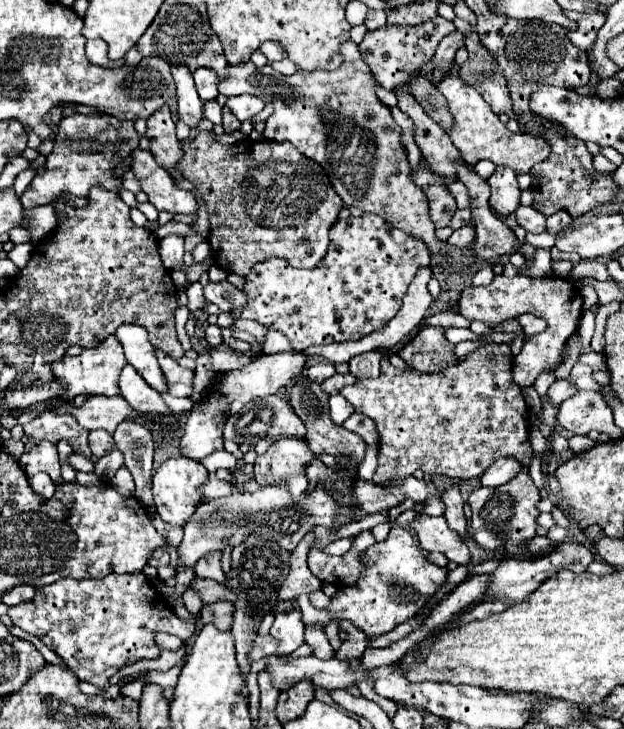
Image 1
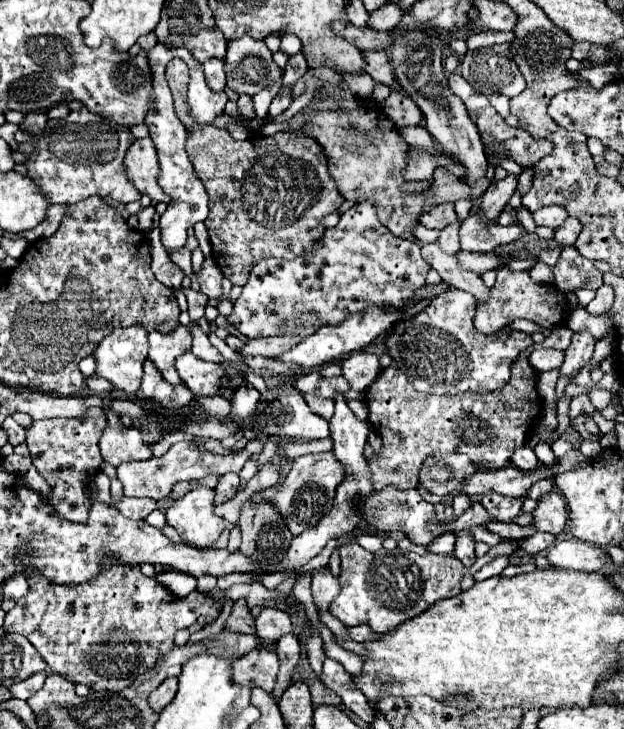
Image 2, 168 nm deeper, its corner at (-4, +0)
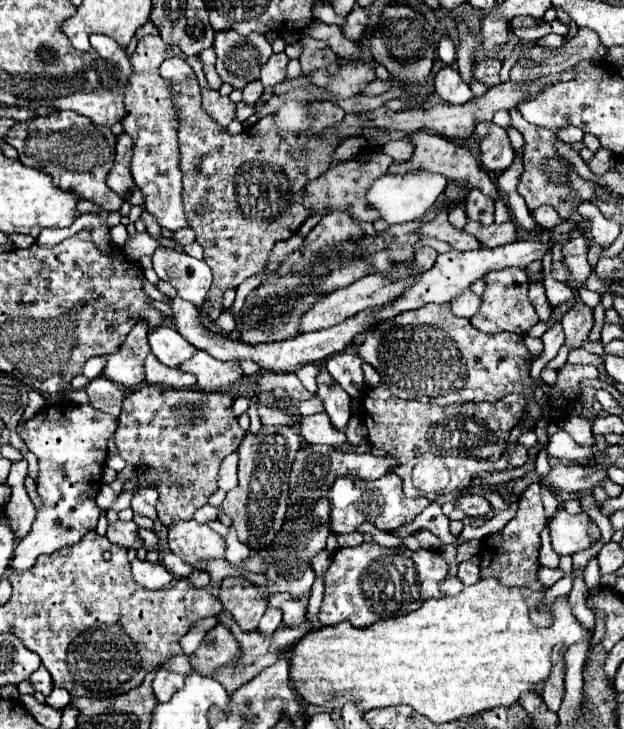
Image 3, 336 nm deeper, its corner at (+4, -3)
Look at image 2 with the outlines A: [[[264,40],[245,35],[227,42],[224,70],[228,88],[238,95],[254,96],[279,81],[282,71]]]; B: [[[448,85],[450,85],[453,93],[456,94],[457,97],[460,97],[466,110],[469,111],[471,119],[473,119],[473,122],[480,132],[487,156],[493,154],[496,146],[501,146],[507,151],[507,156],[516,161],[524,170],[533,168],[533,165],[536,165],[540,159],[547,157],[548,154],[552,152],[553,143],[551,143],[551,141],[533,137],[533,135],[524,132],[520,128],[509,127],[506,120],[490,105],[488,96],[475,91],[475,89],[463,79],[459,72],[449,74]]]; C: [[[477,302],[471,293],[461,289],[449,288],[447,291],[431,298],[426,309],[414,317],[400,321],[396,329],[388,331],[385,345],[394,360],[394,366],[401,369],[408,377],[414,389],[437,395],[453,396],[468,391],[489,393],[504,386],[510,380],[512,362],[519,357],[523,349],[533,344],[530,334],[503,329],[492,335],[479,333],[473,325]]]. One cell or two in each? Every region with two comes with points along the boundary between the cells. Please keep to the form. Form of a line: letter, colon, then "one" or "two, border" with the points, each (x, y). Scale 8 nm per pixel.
A: one
B: one
C: one

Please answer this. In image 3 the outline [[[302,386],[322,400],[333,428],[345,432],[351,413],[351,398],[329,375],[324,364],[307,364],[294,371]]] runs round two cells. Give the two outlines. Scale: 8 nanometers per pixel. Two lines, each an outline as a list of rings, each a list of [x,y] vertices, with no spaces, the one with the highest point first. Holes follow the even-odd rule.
[[[307,364],[299,369],[296,369],[293,374],[298,377],[302,386],[310,392],[310,394],[316,395],[317,383],[316,376],[320,373],[321,364]]]
[[[321,364],[320,373],[316,376],[316,395],[322,400],[326,414],[331,420],[333,428],[345,432],[351,413],[351,398],[329,375],[324,364]]]

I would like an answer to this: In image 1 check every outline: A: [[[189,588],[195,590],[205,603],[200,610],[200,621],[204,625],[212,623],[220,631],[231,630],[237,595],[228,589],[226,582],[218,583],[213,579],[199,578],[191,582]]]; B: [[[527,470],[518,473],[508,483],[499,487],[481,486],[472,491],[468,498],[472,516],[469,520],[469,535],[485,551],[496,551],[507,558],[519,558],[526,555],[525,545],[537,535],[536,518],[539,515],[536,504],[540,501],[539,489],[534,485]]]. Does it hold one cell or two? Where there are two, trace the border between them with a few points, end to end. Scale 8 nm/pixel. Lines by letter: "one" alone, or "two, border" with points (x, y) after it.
A: two, border (233, 602), (218, 600), (205, 604)
B: one

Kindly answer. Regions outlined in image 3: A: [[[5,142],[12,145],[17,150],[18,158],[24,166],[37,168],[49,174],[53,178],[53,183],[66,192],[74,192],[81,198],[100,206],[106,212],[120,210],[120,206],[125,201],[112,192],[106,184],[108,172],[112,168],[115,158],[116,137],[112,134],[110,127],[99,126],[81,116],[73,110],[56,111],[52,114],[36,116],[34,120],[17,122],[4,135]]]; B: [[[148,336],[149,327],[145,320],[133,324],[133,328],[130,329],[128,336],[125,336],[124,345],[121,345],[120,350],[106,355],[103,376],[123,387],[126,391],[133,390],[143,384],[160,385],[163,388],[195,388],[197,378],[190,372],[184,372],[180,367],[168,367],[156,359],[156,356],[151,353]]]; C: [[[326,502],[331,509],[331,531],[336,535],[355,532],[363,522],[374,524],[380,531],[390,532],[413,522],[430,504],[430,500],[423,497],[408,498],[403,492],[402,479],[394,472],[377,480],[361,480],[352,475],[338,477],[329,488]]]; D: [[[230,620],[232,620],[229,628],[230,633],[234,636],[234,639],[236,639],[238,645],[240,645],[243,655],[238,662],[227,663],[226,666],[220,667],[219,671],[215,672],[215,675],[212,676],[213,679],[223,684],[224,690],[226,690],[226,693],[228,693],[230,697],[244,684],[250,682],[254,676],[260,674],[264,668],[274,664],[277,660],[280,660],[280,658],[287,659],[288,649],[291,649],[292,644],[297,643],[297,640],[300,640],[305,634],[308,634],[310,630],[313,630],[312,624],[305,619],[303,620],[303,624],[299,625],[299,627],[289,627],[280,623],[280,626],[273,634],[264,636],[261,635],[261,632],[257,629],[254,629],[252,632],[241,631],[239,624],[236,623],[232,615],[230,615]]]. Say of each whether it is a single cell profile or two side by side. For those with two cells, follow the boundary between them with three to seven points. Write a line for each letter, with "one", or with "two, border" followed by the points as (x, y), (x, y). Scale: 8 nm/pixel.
A: one
B: two, border (150, 352), (144, 358), (144, 383)
C: one
D: one

